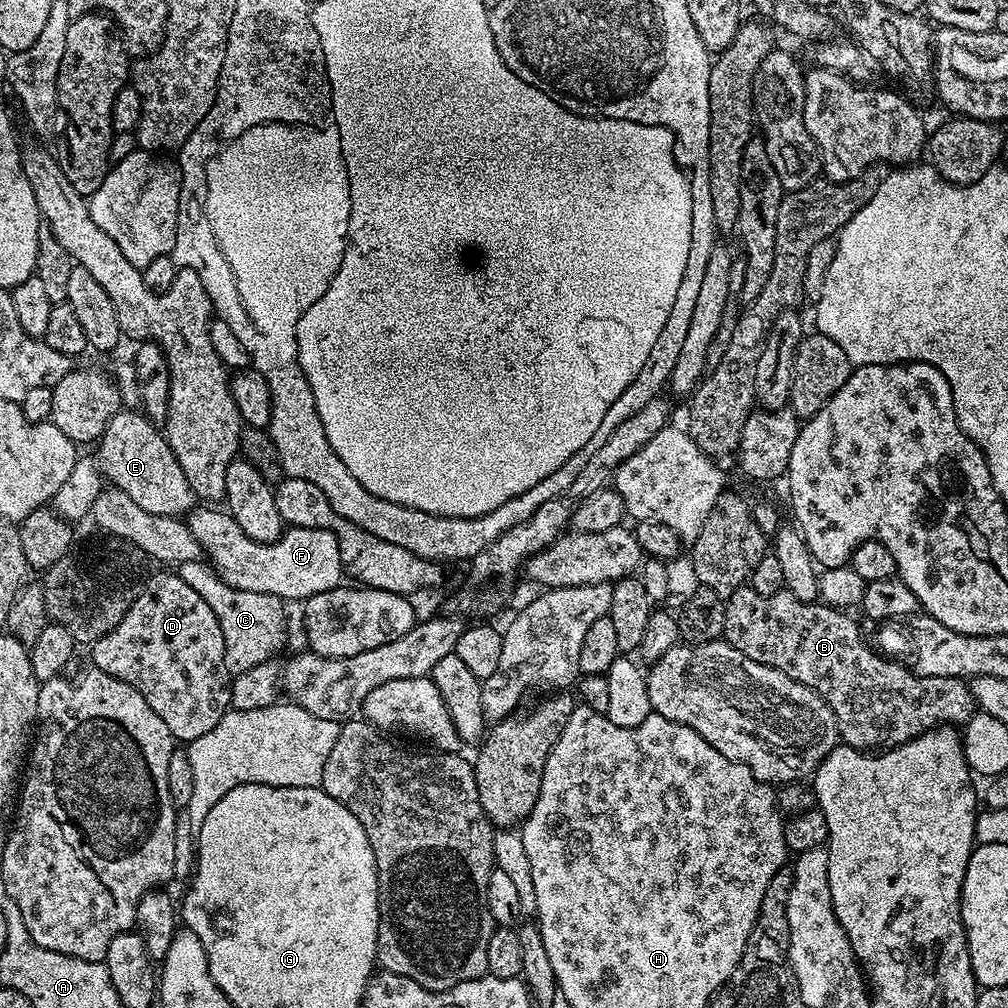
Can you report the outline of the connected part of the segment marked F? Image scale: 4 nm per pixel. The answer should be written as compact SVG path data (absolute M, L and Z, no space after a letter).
M197 506L187 513L186 523L194 538L200 544L201 553L206 557L217 576L232 587L242 591L257 591L258 594L276 595L283 602L299 600L305 602L311 596L341 587L340 576L345 575L342 557L339 553L339 538L331 528L302 529L289 527L273 544L254 542L238 522L226 510L220 512L216 506Z

